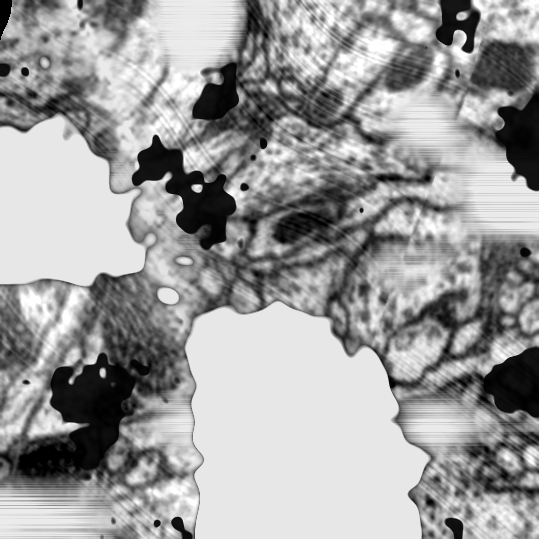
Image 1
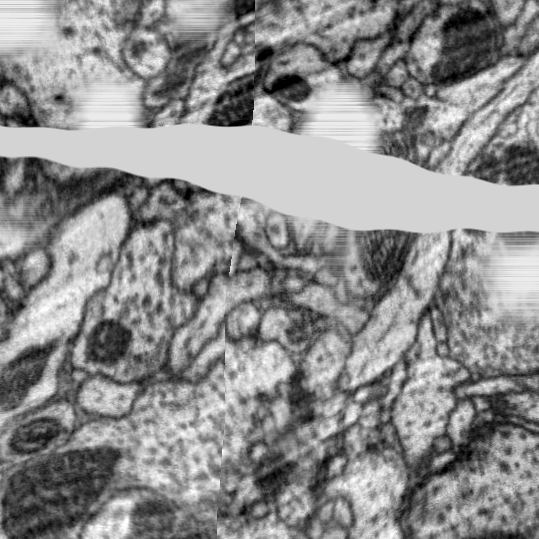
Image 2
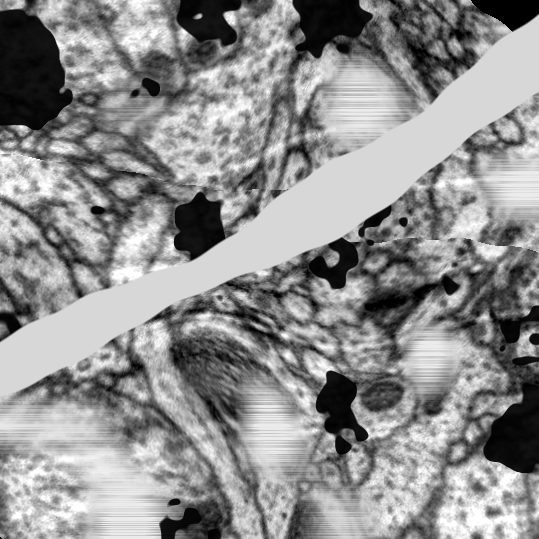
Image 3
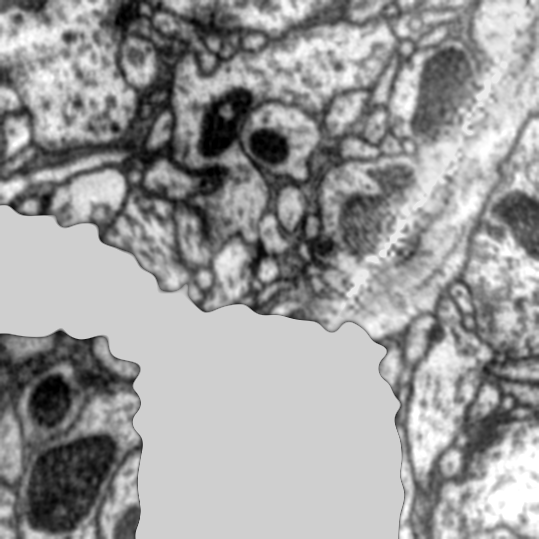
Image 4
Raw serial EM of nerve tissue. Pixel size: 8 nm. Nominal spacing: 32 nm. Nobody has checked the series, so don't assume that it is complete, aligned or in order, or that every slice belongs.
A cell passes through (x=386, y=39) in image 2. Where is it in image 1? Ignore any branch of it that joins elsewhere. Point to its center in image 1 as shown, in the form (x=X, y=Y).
(x=145, y=469)

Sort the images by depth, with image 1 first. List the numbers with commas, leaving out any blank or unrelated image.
1, 3, 4, 2

